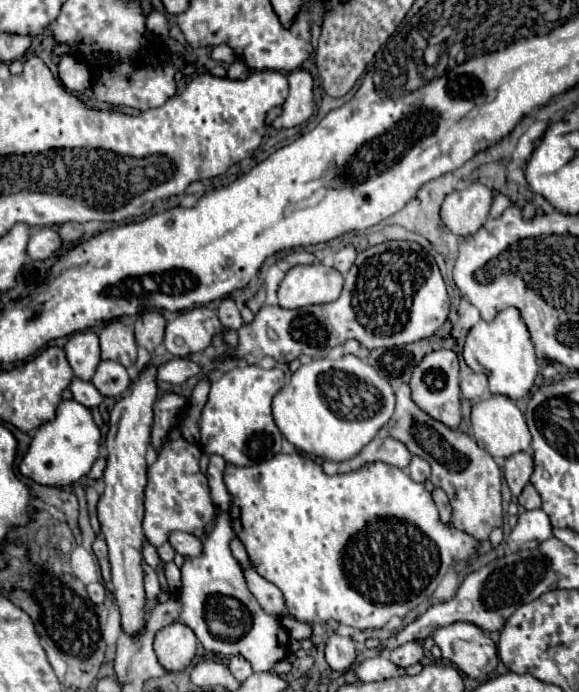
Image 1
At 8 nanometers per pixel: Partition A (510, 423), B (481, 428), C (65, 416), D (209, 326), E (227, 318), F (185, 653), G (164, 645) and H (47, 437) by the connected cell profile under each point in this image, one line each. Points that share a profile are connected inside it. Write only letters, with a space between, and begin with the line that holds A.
A B
C H
D
E
F G

